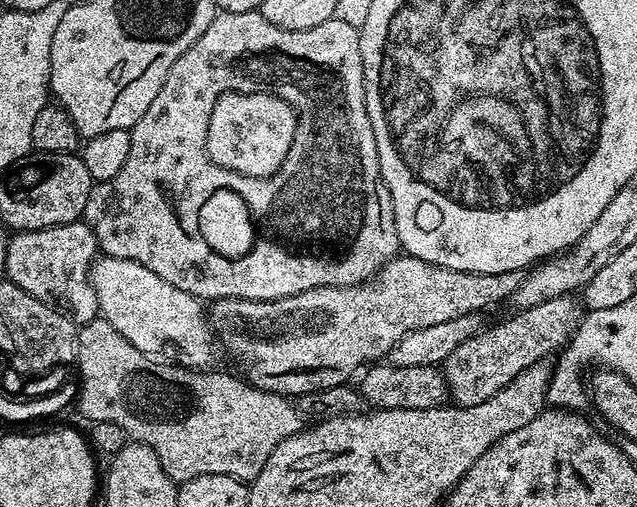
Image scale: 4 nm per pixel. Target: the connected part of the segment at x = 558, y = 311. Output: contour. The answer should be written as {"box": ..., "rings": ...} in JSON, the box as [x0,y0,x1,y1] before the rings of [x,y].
{"box":[444,295,584,405],"rings":[[[570,295],[548,299],[539,306],[521,310],[517,314],[519,317],[512,317],[500,325],[491,324],[481,333],[477,333],[475,337],[461,342],[444,362],[449,400],[455,405],[484,403],[484,399],[496,395],[496,391],[500,391],[502,387],[508,387],[508,383],[512,383],[512,379],[516,379],[522,371],[528,371],[528,367],[532,367],[536,362],[547,360],[551,355],[565,349],[570,344],[570,339],[577,331],[578,324],[584,316],[583,306],[577,300],[576,302],[573,300],[575,298]]]}

